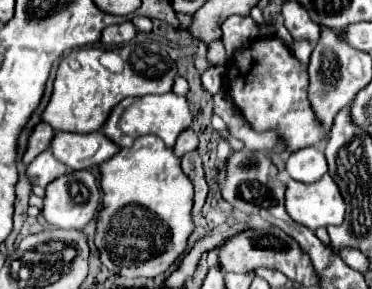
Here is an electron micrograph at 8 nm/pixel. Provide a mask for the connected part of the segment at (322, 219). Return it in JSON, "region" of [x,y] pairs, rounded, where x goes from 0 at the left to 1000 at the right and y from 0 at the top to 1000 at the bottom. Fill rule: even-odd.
{"region":[[[876,602],[844,637],[780,623],[769,657],[769,727],[833,796],[860,782],[909,782],[925,761],[930,706],[903,630]]]}

